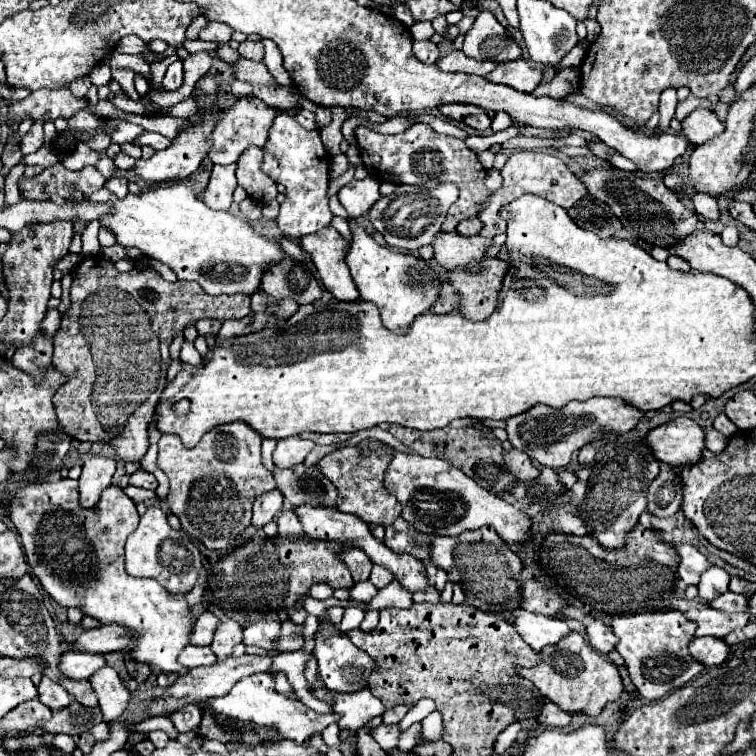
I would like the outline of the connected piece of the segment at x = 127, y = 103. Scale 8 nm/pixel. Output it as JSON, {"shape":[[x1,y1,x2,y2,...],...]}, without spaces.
{"shape":[[112,92,110,100,114,102,114,106,118,106,118,108,122,108,126,112,138,112,138,114,144,112,144,104,142,102,132,102,124,92,118,92,118,94]]}

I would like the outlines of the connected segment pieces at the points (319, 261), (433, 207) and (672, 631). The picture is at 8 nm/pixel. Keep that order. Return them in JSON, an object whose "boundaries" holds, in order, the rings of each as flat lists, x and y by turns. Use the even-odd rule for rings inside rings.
{"boundaries":[[[326,226,316,234,304,236,300,244,312,256,322,284,332,292,336,300,360,302,348,266,344,264,344,252,348,252,348,242,334,226]],[[402,186,402,190,410,190,410,196,382,196,372,210,368,212,372,226,382,232,388,246,398,246,404,250,418,250,420,246,430,246,434,236,442,232,442,224,446,220,450,204,456,202,458,188,440,186,440,188,416,188,416,186]],[[678,610,614,616,612,630,620,638,616,650,624,658,632,682,640,696,648,702,660,700,664,694,682,688,706,668,696,658,692,658,688,650,688,644,694,640,696,624,684,618,684,614]]]}

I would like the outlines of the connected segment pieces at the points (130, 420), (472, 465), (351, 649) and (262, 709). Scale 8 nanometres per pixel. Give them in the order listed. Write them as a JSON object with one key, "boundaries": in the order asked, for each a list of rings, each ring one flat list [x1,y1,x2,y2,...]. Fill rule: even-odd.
{"boundaries":[[[90,256,90,258,84,258,72,272,74,280,70,288,70,297,72,301,72,310,66,310,62,314,62,322,60,322,60,328,58,332,54,334,54,356,52,356,52,364,60,370,60,372,68,372,70,380,58,388,58,392,54,394,54,408,56,408,56,414,58,414,58,420,60,424,64,426,64,432,76,440,86,440,86,442,106,442,110,444,116,454,124,460,124,462,140,462,144,458,144,454,148,452,148,424,154,416,154,408,160,400,160,394,164,390,164,384,166,384,166,370,170,366,170,354,168,354,168,346,172,342,172,338,182,332,188,324,196,324,200,318,216,318,216,320,240,320,244,316,250,314,250,296,248,294,232,294,232,296,210,296,206,294,200,284,196,282,184,282,184,280,178,280,178,282,166,282,158,272,154,270,148,270,148,268,138,268,134,266,130,272,126,274,120,274,114,266,114,262,106,262,102,256]],[[462,418,454,420,442,430,430,430,430,432,420,432,412,428,404,428,400,424,392,424,388,428,404,446,414,450,420,456,436,456,448,460,454,468,460,468,466,476,476,480,484,490,488,492,498,492,498,494,510,494,510,490,518,484,516,476,506,470,506,464,502,460,502,442,492,434,488,426,484,426,480,420,472,418]],[[332,628,322,630,322,632,316,634,314,656,318,660,320,678,324,680,326,688,332,690,332,692,358,692,358,690,364,690,364,688,368,688,370,674,376,670,376,662,368,654,364,654,360,648,356,648,350,642,350,638,340,636]],[[266,672,266,674,256,674,250,678,240,680,228,696,216,698,216,700,208,700,206,702,216,714,228,716,228,718,236,718,242,722,252,722,258,726,276,726,278,734,288,738,288,740,296,740,296,744,308,744,308,740,314,734,322,734,322,730,334,722,338,722,342,716,336,712,328,712,328,714,318,714,310,708,306,708,300,700,296,698,288,698,284,694,278,694,274,688,274,678]]]}

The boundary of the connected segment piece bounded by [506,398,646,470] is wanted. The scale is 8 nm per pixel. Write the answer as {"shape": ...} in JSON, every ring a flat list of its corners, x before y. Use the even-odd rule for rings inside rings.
{"shape":[[590,398,586,402,570,402,562,410,546,408,546,406,534,406,528,412,522,412,518,416,512,416,506,420,506,432,508,440,514,448,526,452,530,460,560,470,568,466,572,452,580,450,584,444,600,438,600,428,610,426,614,432,624,434,632,430,646,414,632,404,616,398]]}

